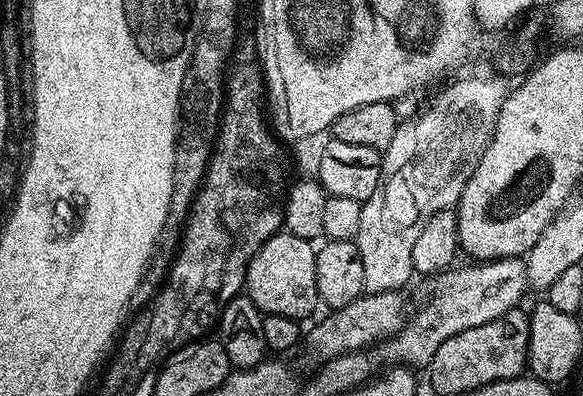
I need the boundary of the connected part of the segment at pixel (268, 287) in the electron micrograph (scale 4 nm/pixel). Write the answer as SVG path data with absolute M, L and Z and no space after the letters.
M288 231L266 236L256 246L257 254L248 258L245 266L244 292L262 314L287 315L300 322L319 309L315 287L315 259L317 249L307 237Z

